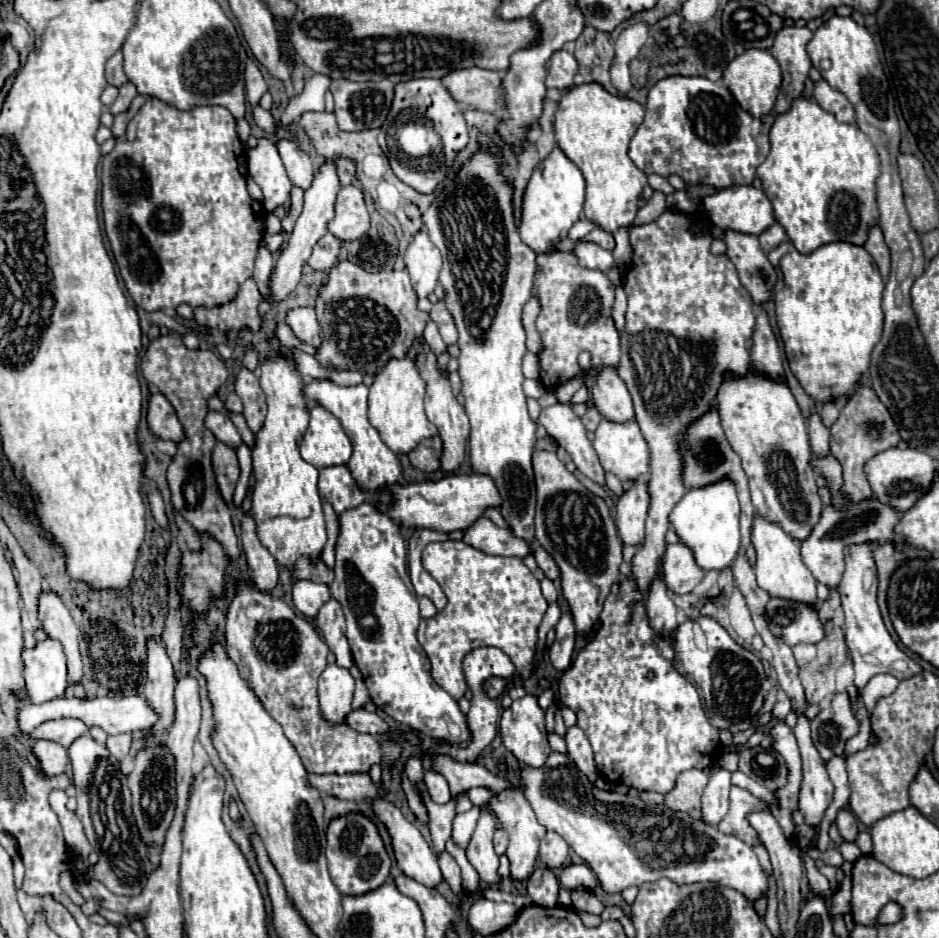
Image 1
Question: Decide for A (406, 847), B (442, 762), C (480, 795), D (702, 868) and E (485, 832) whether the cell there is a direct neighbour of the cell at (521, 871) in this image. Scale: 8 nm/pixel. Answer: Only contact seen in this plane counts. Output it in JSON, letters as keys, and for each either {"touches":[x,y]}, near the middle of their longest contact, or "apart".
{"A":"apart","B":{"touches":[505,789]},"C":{"touches":[490,799]},"D":{"touches":[532,808]},"E":{"touches":[494,815]}}

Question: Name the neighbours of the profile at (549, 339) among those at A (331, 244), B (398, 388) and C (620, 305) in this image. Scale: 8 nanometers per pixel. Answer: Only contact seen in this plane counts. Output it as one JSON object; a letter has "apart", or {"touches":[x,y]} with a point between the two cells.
{"A":"apart","B":"apart","C":{"touches":[611,311]}}

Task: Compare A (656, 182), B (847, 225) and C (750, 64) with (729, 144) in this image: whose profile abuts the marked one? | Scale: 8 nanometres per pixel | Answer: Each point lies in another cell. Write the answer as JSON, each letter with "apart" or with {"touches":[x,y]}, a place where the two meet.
{"A":{"touches":[657,174]},"B":{"touches":[768,143]},"C":{"touches":[741,105]}}

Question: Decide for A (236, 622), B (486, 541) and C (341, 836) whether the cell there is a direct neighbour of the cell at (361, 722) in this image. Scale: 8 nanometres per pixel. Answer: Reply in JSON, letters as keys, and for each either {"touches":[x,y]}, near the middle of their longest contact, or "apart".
{"A":{"touches":[358,731]},"B":"apart","C":"apart"}

